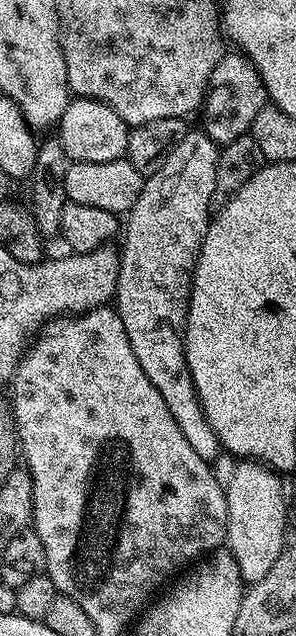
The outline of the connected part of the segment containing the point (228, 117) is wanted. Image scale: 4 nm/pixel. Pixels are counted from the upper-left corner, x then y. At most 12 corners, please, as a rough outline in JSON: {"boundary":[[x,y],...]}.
{"boundary":[[227,51],[200,124],[219,146],[249,133],[267,103],[254,63]]}

